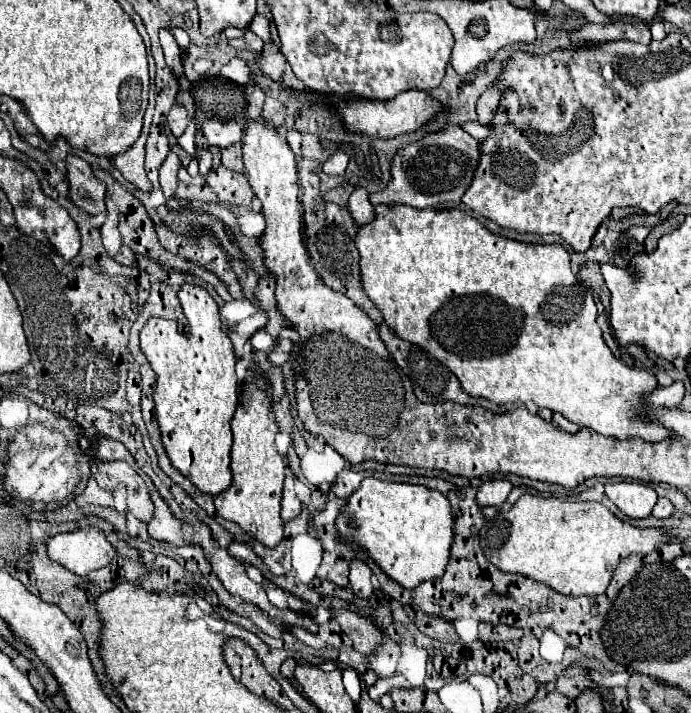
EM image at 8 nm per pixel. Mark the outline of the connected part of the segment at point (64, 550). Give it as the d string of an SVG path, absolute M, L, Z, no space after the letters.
M95 526L53 536L47 542L47 552L53 562L59 562L79 576L107 566L117 554L105 534Z

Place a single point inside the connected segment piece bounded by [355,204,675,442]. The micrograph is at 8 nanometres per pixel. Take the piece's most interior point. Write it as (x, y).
(472, 299)

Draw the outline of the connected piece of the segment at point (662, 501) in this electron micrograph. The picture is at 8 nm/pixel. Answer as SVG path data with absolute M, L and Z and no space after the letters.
M659 498L655 508L653 508L653 516L657 516L657 518L669 518L673 514L673 510L675 508L673 508L673 504L667 498Z

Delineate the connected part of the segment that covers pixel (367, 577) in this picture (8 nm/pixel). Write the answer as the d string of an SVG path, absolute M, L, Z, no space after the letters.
M351 560L349 566L349 582L359 598L369 598L373 594L373 584L371 584L371 570L363 560Z

